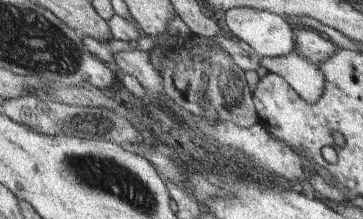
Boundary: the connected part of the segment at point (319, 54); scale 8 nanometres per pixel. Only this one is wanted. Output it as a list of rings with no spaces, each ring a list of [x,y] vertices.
[[[300,26],[295,33],[298,40],[297,54],[309,61],[314,61],[317,64],[323,63],[329,57],[333,57],[333,53],[337,51],[337,45],[326,35],[308,27]]]

